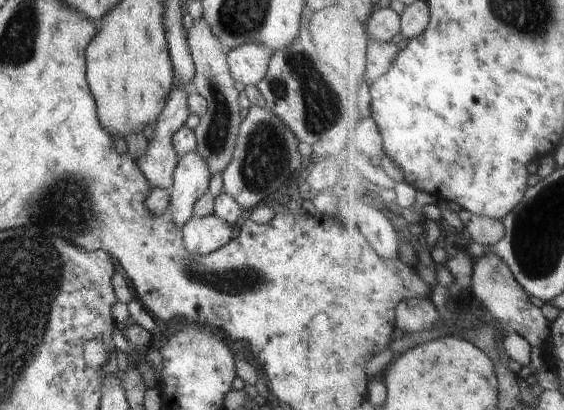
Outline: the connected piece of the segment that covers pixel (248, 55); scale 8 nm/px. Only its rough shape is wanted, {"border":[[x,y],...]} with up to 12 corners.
{"border":[[246,43],[227,53],[243,85],[265,79],[272,49]]}

